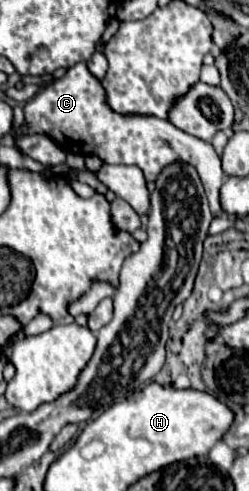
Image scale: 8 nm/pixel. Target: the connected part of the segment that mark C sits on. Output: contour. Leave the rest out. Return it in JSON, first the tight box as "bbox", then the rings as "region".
{"bbox":[22,63,226,215],"region":[[[76,63],[66,69],[64,77],[56,79],[40,93],[36,93],[24,107],[26,127],[22,133],[50,135],[62,149],[78,155],[98,155],[104,163],[124,163],[142,169],[146,181],[156,181],[164,167],[172,163],[192,165],[206,189],[210,209],[214,215],[222,215],[218,205],[218,189],[226,179],[220,157],[208,141],[200,141],[176,129],[170,121],[156,117],[122,117],[114,113],[104,101],[104,89],[100,81],[88,71],[86,63]]]}

